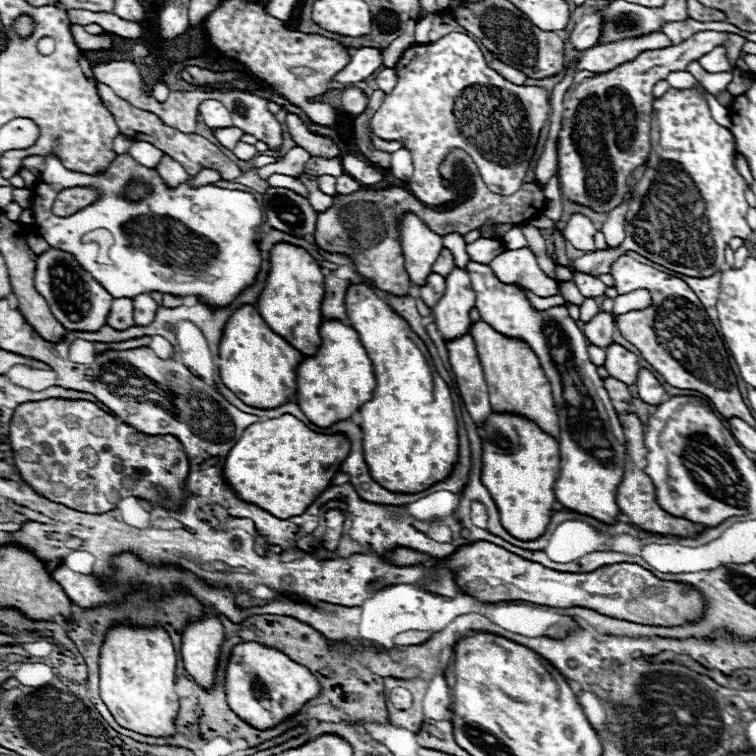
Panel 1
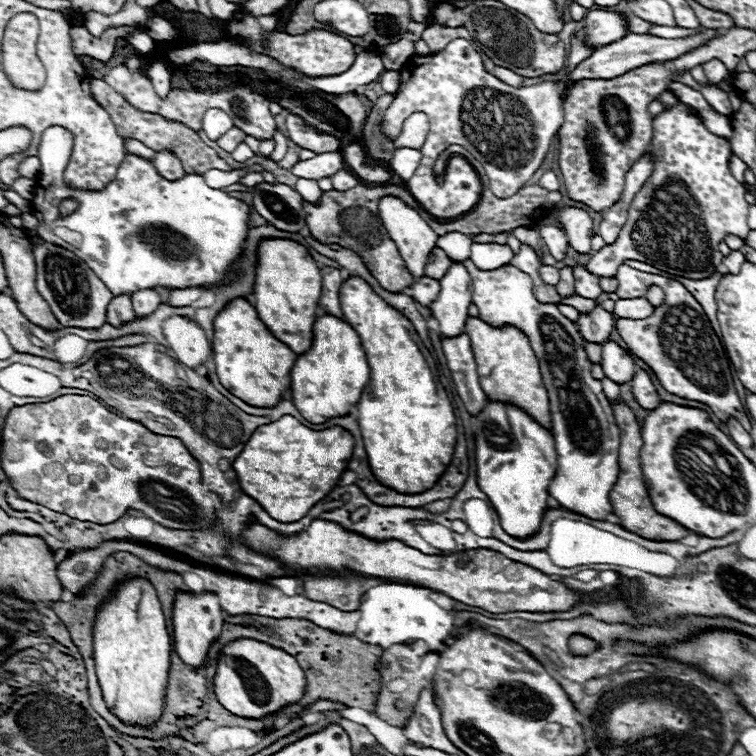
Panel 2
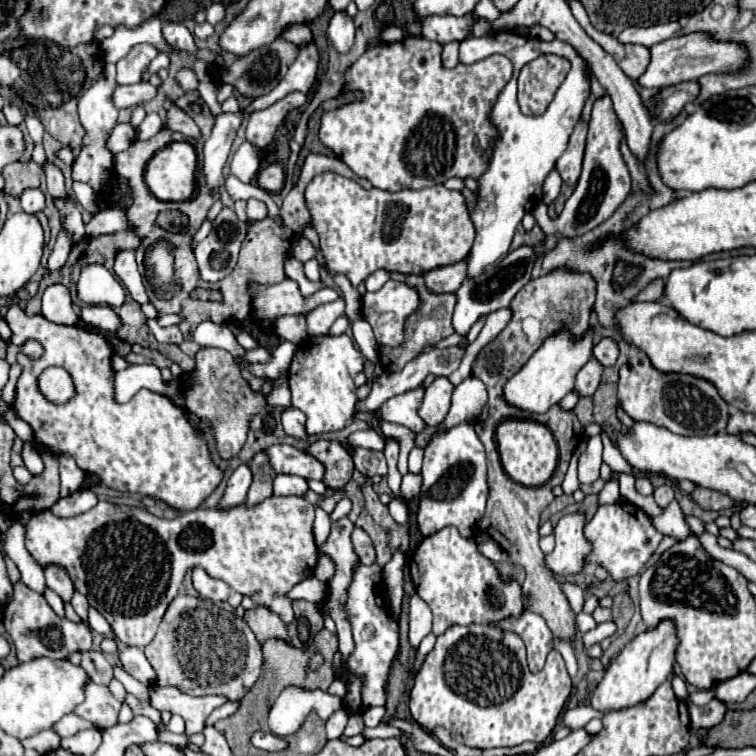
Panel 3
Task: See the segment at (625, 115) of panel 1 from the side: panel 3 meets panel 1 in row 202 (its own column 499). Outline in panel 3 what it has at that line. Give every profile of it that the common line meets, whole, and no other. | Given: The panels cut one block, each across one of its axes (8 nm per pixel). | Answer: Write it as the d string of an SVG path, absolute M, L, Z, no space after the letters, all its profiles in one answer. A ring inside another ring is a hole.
M446 526L440 532L424 538L422 544L414 552L414 564L416 564L416 568L412 568L412 580L414 580L414 586L418 588L416 590L418 596L430 606L430 610L434 614L434 630L432 632L436 636L446 632L446 628L450 628L452 624L460 624L460 626L492 624L492 622L498 622L508 616L520 616L520 610L524 606L520 584L504 582L498 576L496 566L478 552L474 538L462 538L458 528L454 528L454 526Z

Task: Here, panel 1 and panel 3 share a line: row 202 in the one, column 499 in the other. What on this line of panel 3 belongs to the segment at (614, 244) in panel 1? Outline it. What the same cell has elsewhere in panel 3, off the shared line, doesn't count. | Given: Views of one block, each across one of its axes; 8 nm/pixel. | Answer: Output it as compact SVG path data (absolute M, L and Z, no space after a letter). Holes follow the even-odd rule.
M524 610L518 618L510 616L506 620L500 620L498 626L508 632L516 632L528 648L528 666L532 672L540 672L544 668L546 656L552 650L552 632L546 624L546 620L542 620L542 616Z

